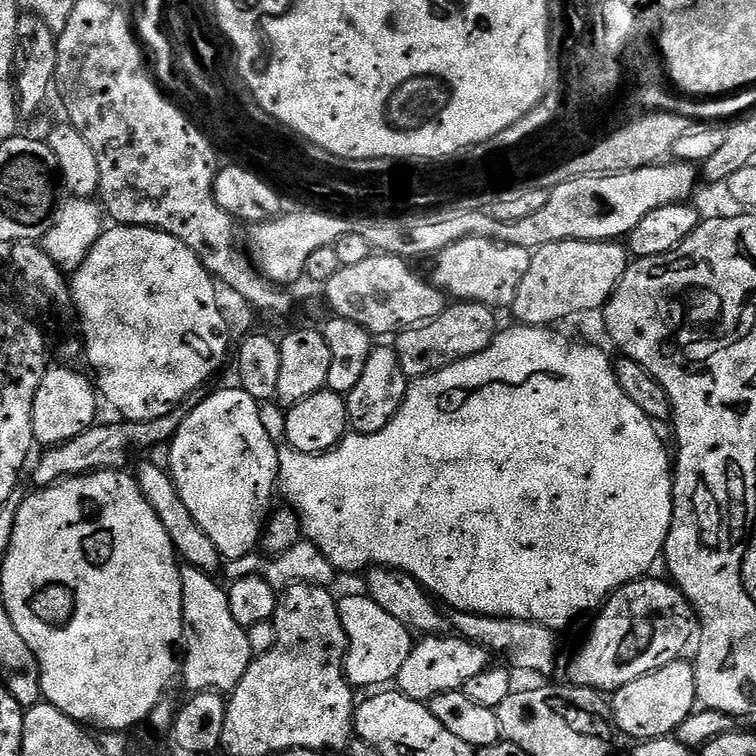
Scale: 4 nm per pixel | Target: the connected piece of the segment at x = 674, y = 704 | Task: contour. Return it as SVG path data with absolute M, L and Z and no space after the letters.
M687 659L671 660L666 666L654 670L650 674L642 674L642 678L634 678L634 682L626 682L626 686L616 689L610 696L610 707L613 721L621 733L624 732L632 742L645 740L662 740L671 737L692 712L697 711L696 670Z

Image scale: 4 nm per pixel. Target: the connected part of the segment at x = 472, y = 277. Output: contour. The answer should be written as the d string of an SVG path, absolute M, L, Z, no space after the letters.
M464 238L436 253L430 280L453 301L485 304L493 310L507 309L514 302L514 294L518 294L531 261L532 252L522 246L500 244L490 238Z

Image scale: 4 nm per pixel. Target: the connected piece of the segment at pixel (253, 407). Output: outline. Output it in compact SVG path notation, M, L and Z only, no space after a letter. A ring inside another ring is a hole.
M239 386L232 388L220 388L217 392L207 393L204 396L202 406L198 406L186 418L186 422L182 422L182 426L176 431L176 436L170 443L169 466L167 471L172 477L172 481L176 483L178 494L182 494L182 502L186 502L186 506L190 510L190 514L194 514L194 522L198 522L198 526L202 526L202 531L206 533L206 538L210 538L210 542L214 542L214 546L218 546L218 554L225 561L240 559L244 555L250 555L257 551L261 536L264 535L264 526L268 522L268 517L273 511L272 492L277 491L278 481L278 444L272 441L272 436L268 433L268 428L264 425L264 416L260 413L262 408L261 401L250 398L250 394L243 392Z

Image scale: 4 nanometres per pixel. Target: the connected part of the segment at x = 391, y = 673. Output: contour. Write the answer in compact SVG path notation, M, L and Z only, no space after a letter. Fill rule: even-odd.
M365 593L342 596L337 604L348 640L348 653L344 657L344 672L348 683L357 689L370 686L382 688L393 683L414 647L411 629L402 626L402 622L391 617Z

